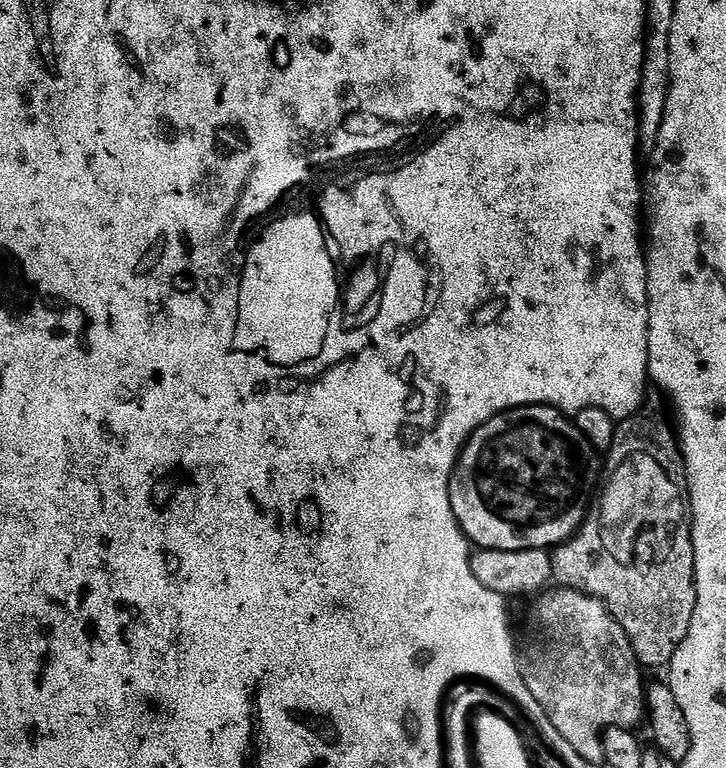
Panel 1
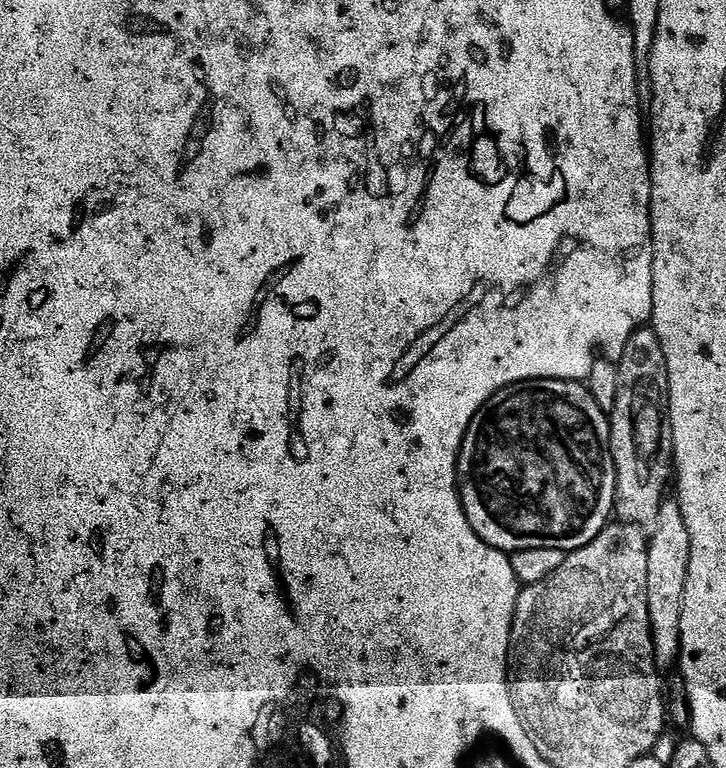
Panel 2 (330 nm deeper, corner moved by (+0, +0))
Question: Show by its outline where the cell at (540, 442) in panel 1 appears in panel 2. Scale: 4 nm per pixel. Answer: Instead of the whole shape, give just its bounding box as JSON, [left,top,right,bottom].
[458,380,616,553]

